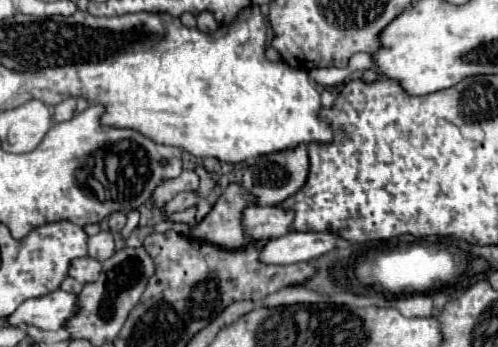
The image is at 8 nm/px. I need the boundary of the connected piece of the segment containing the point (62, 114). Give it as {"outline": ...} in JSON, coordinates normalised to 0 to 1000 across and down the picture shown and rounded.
{"outline":[[[135,282],[135,288],[127,288],[122,300],[114,300],[110,311],[106,311],[106,346],[110,352],[131,352],[131,346],[143,346],[147,340],[147,323],[151,329],[159,329],[159,323],[167,323],[171,311],[179,305],[179,288],[175,282]]]}

